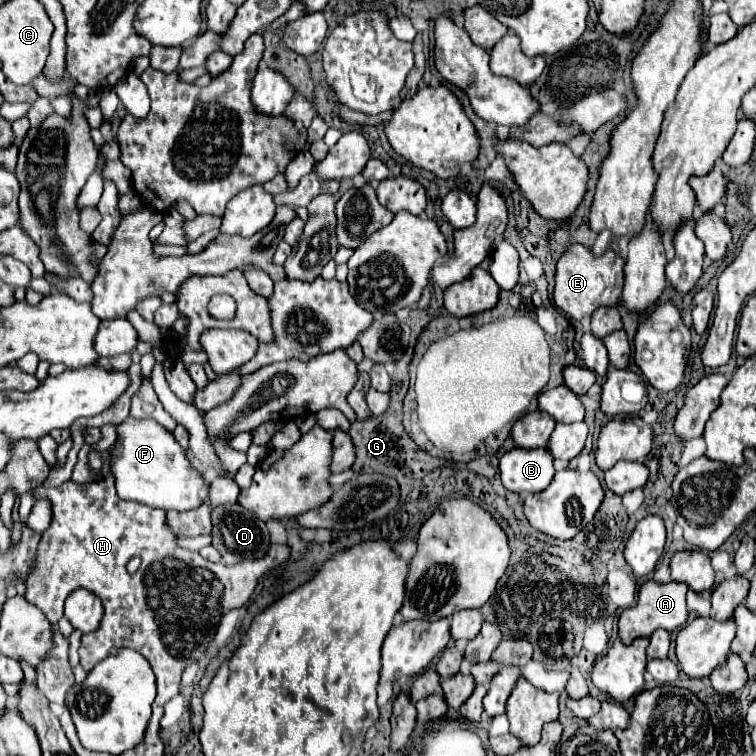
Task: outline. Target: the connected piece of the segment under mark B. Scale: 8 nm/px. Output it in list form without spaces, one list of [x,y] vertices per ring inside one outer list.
[[[512,448],[500,458],[502,484],[510,492],[542,492],[554,478],[552,456],[548,450]]]

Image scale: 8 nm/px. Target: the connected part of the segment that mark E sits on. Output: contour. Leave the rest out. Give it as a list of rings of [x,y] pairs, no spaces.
[[[572,244],[556,262],[556,286],[554,302],[574,320],[590,316],[598,306],[616,306],[624,286],[624,260],[614,252],[606,250],[594,256],[590,248],[582,244]]]

